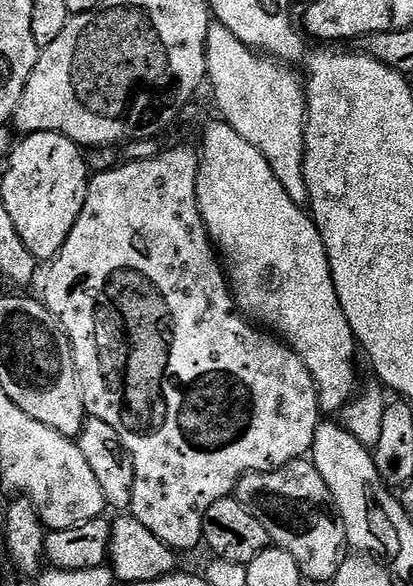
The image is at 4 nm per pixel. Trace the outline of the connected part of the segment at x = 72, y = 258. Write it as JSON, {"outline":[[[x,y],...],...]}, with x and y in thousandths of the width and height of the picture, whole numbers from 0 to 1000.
{"outline":[[[436,247],[380,268],[349,268],[341,275],[295,282],[235,294],[215,307],[208,346],[199,346],[199,367],[189,367],[189,381],[179,381],[169,401],[160,401],[160,415],[150,415],[145,433],[128,439],[114,454],[116,474],[107,480],[102,512],[136,539],[155,573],[174,589],[184,645],[211,710],[247,715],[247,722],[276,729],[276,735],[286,735],[286,749],[295,749],[305,770],[315,770],[315,783],[324,783],[317,881],[329,882],[334,892],[354,899],[354,906],[392,920],[392,927],[414,937],[475,937],[487,935],[494,920],[492,886],[499,872],[540,848],[564,846],[584,814],[600,807],[649,807],[753,775],[760,742],[780,717],[775,672],[765,667],[751,633],[741,633],[741,619],[731,619],[724,606],[676,575],[622,558],[571,526],[540,451],[479,353],[482,259],[455,247]]]}

